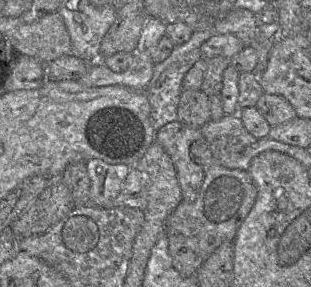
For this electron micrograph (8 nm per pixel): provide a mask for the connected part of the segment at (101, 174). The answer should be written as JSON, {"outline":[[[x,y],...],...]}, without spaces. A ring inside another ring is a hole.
{"outline":[[[100,159],[86,162],[90,178],[90,204],[114,208],[113,201],[120,193],[131,167],[126,164],[109,164]]]}

